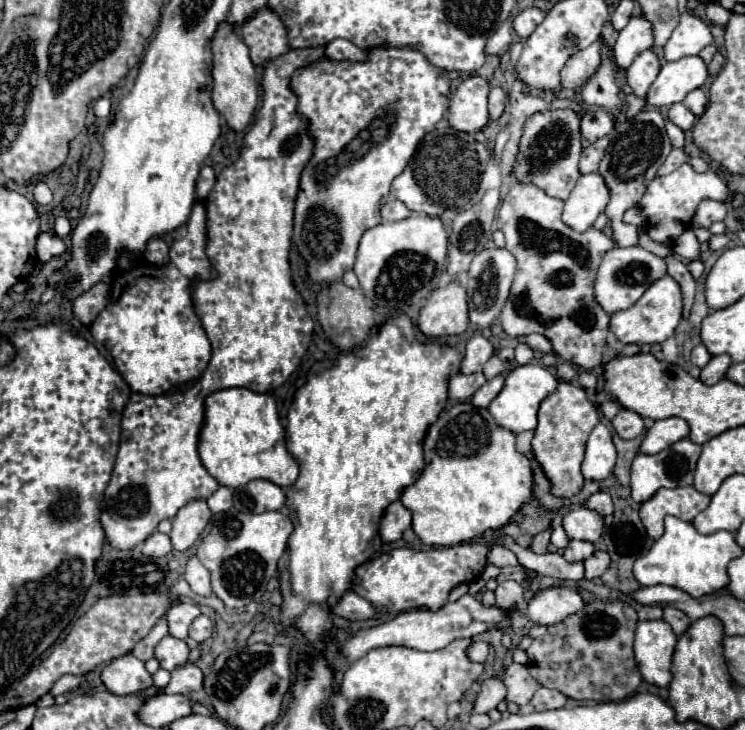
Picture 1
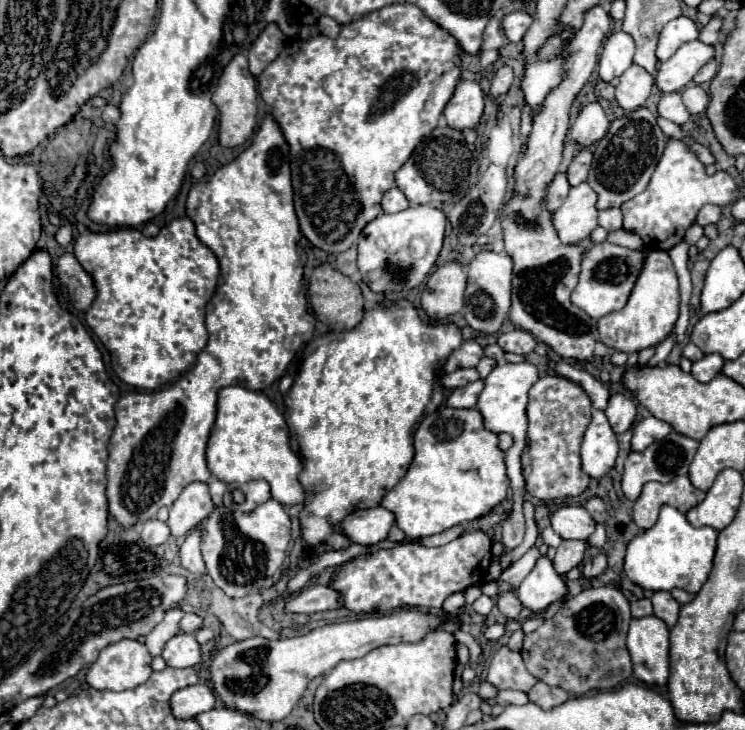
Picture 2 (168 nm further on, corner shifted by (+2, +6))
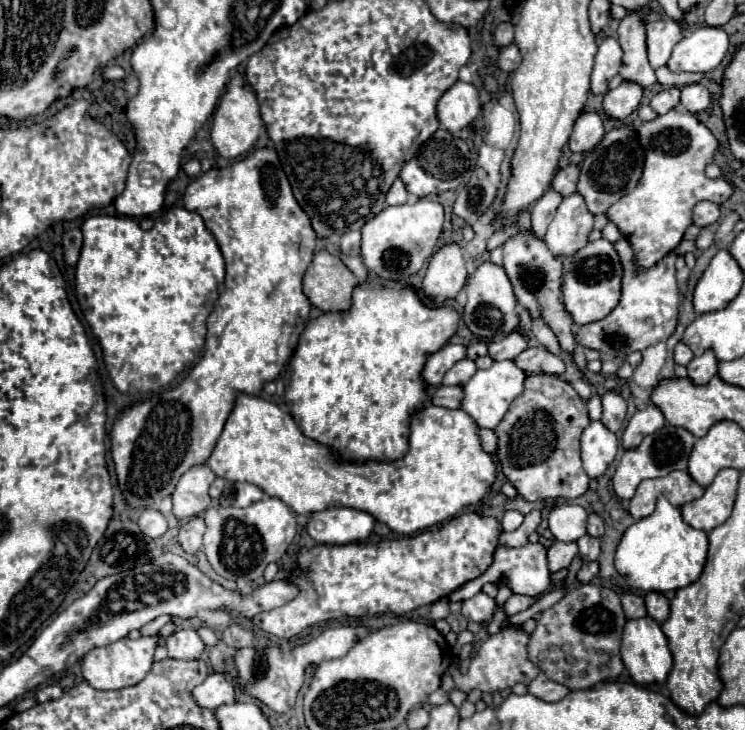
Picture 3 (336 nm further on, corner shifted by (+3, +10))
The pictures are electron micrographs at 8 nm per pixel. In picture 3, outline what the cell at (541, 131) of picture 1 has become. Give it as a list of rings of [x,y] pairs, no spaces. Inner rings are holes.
[[[553,188],[547,190],[547,192],[537,200],[537,204],[535,204],[533,212],[531,212],[531,214],[533,214],[533,218],[531,218],[531,228],[533,228],[535,236],[539,236],[539,238],[545,236],[545,230],[547,230],[549,222],[553,220],[555,210],[557,210],[557,206],[561,204],[561,200],[563,200],[563,196],[561,196],[559,192],[553,192]]]

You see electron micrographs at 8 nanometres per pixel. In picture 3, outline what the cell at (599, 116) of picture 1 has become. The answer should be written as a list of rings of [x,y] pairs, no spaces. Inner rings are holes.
[[[587,110],[575,122],[573,134],[569,138],[569,148],[571,152],[587,152],[599,144],[603,134],[605,134],[605,128],[603,128],[601,116],[593,110]]]

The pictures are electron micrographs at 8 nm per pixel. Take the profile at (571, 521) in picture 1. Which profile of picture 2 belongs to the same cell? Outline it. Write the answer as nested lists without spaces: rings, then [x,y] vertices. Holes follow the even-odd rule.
[[[562,506],[552,514],[552,528],[562,540],[586,540],[596,524],[584,506]]]

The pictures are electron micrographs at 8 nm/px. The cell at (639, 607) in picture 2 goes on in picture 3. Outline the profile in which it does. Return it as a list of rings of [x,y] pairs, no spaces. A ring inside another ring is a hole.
[[[623,594],[621,604],[623,604],[627,618],[643,618],[647,614],[645,612],[645,600],[637,594]]]

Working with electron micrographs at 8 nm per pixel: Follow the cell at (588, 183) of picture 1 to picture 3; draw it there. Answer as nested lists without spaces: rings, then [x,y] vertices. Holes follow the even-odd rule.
[[[573,192],[573,196],[563,198],[561,206],[557,208],[553,222],[547,228],[545,242],[555,256],[569,256],[587,244],[587,236],[591,230],[593,230],[593,214],[585,208],[585,198],[579,192]]]

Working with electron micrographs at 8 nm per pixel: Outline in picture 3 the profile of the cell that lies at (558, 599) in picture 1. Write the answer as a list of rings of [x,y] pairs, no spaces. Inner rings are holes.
[[[527,544],[527,546],[521,546],[521,548],[503,548],[503,546],[499,546],[495,550],[493,564],[487,568],[487,572],[483,572],[475,580],[463,584],[461,588],[457,588],[453,594],[449,594],[449,600],[451,602],[467,600],[467,598],[475,596],[477,592],[481,592],[485,582],[501,584],[505,580],[507,580],[507,584],[511,586],[511,590],[515,594],[523,594],[523,596],[531,596],[531,598],[537,598],[537,596],[545,594],[551,586],[551,572],[547,568],[547,550],[545,550],[545,546],[543,544]]]

